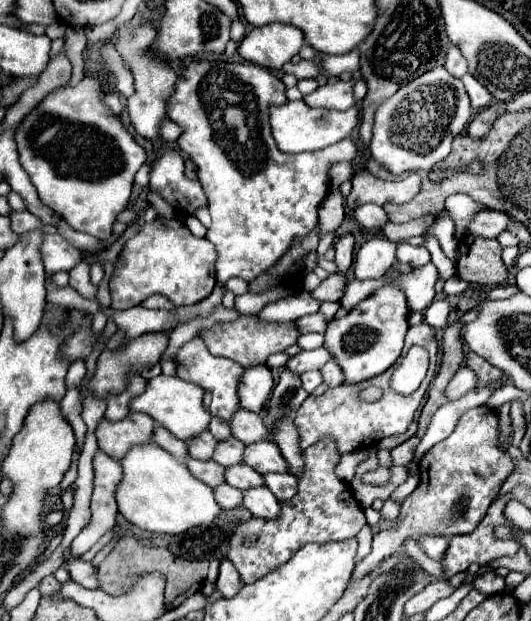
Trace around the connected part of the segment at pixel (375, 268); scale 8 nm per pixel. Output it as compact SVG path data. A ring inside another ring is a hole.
M384 238L368 240L356 254L354 272L358 280L382 278L396 264L396 244Z

